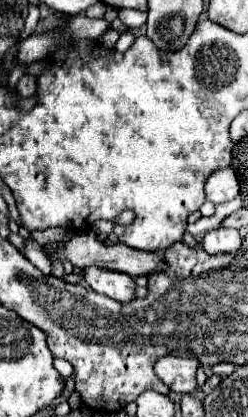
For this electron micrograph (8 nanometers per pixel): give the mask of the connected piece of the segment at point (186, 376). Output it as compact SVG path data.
M161 357L155 363L155 373L171 391L193 393L193 389L197 387L197 381L195 381L197 367L199 367L197 359Z

